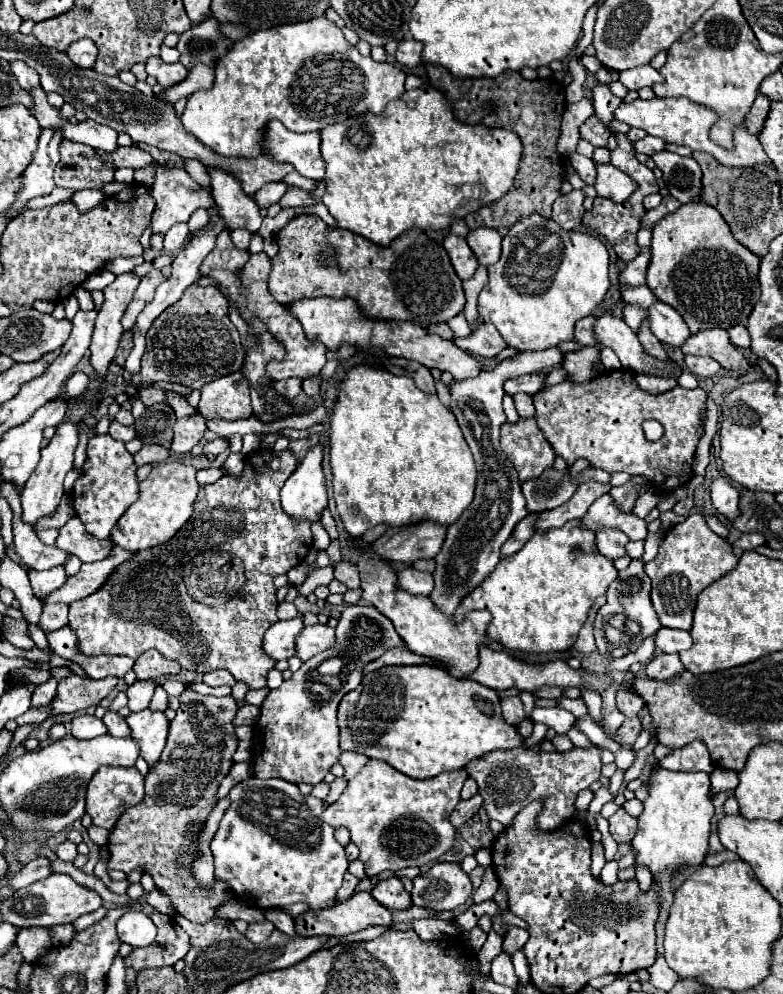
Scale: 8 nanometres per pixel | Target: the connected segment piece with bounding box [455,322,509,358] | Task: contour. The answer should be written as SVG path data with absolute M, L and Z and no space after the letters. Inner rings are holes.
M479 322L471 336L467 336L463 340L455 340L455 344L465 348L465 350L469 350L469 352L473 352L473 354L485 356L485 358L493 358L499 352L503 352L505 348L509 348L505 344L503 336L495 328L485 324L485 322Z

